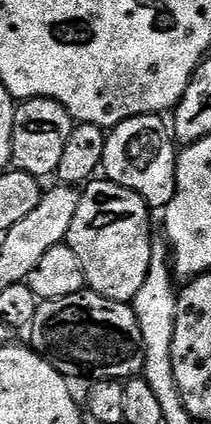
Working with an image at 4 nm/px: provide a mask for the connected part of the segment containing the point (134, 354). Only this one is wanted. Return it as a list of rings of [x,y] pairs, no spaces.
[[[81,292],[41,301],[30,327],[31,349],[51,362],[69,379],[118,378],[127,380],[143,375],[144,337],[138,316],[127,302],[115,302],[101,294]]]

